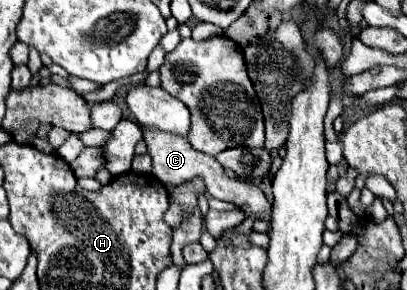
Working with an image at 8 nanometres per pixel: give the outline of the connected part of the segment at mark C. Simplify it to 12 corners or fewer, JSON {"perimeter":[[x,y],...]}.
{"perimeter":[[143,128],[163,184],[203,178],[211,196],[271,224],[271,204],[181,136]]}

